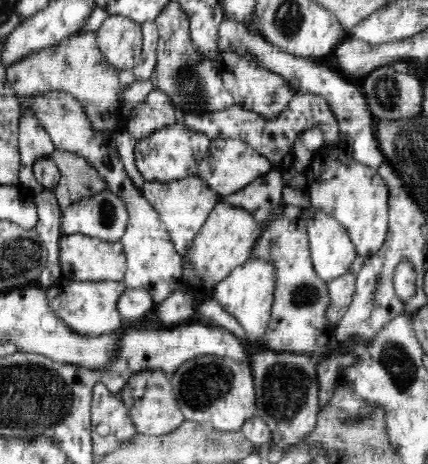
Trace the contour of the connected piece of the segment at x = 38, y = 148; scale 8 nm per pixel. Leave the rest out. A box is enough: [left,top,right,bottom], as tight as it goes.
[18,111,55,195]

